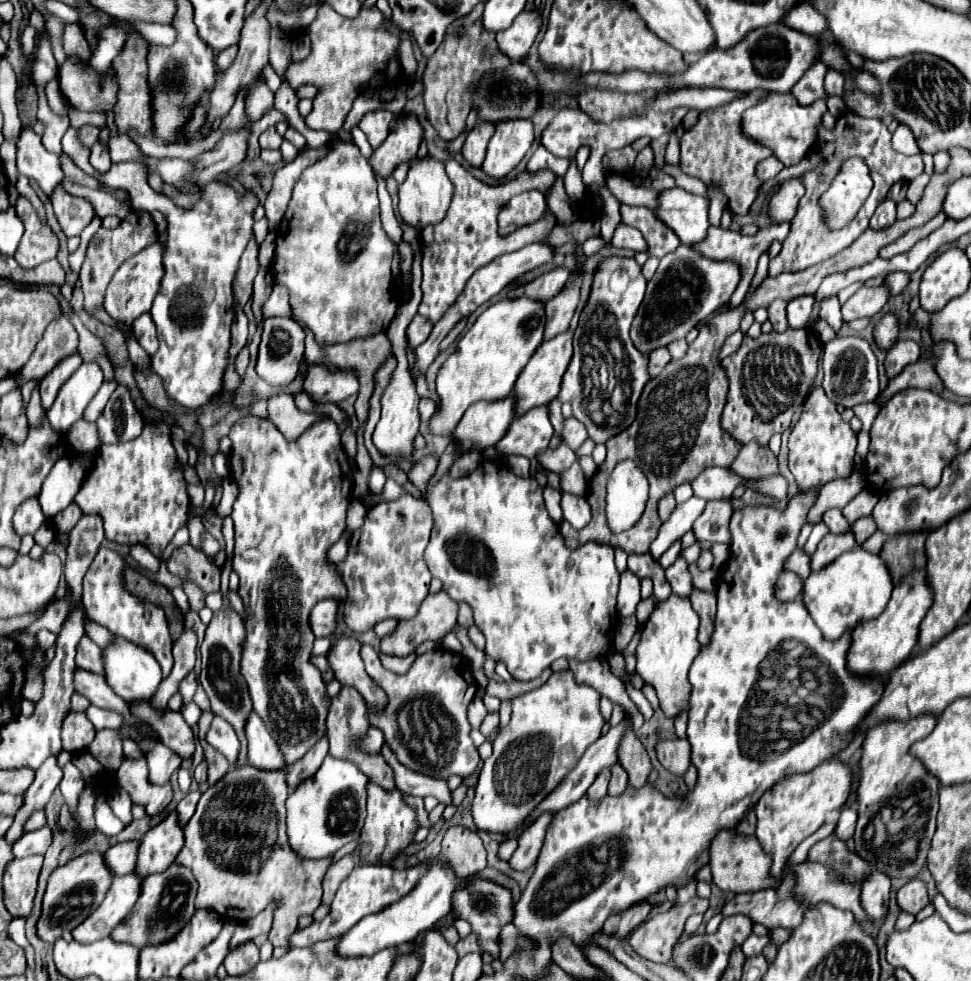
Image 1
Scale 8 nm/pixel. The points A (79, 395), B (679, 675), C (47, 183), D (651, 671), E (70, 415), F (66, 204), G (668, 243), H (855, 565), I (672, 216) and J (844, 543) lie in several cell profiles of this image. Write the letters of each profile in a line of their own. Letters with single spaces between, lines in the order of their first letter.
A E
B D
C
F
G
H
I
J

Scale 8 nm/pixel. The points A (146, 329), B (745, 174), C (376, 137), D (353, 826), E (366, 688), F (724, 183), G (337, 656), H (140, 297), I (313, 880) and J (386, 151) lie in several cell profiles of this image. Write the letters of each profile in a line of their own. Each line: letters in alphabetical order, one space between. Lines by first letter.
A
B F
C
D
E G
H
I
J

